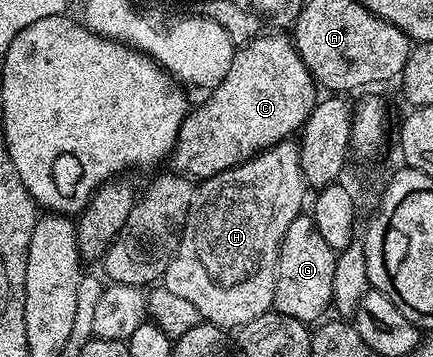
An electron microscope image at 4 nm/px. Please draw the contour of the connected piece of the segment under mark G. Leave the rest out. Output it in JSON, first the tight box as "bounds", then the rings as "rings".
{"bounds":[272,215,337,325],"rings":[[[311,215],[296,216],[280,243],[272,308],[290,318],[298,318],[306,325],[311,325],[312,320],[319,321],[319,316],[332,304],[337,255],[322,239],[322,234],[318,234],[318,226],[314,226]]]}

